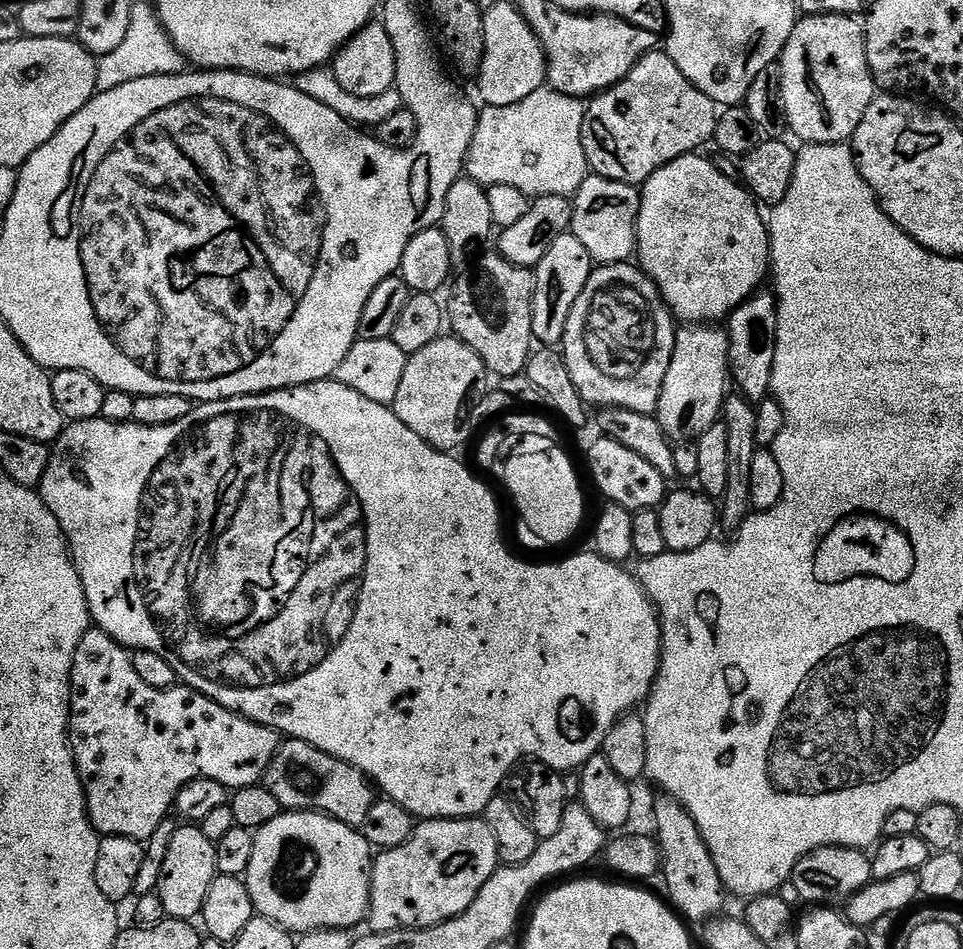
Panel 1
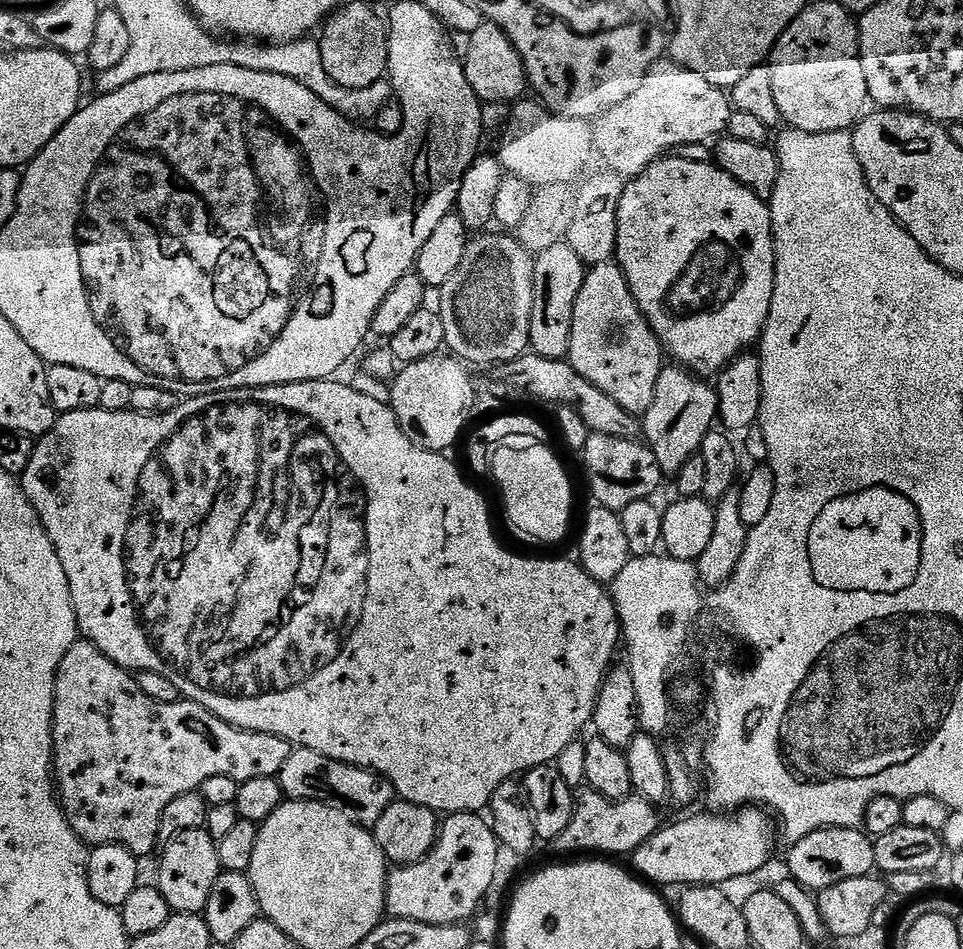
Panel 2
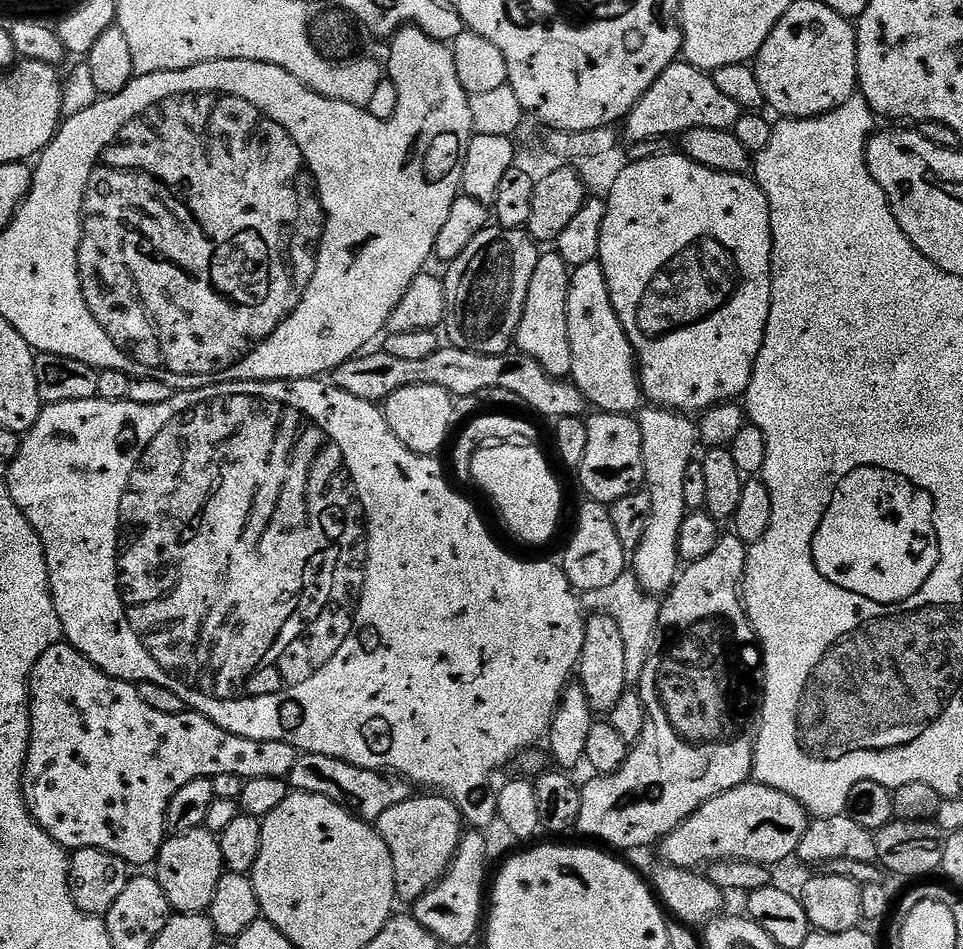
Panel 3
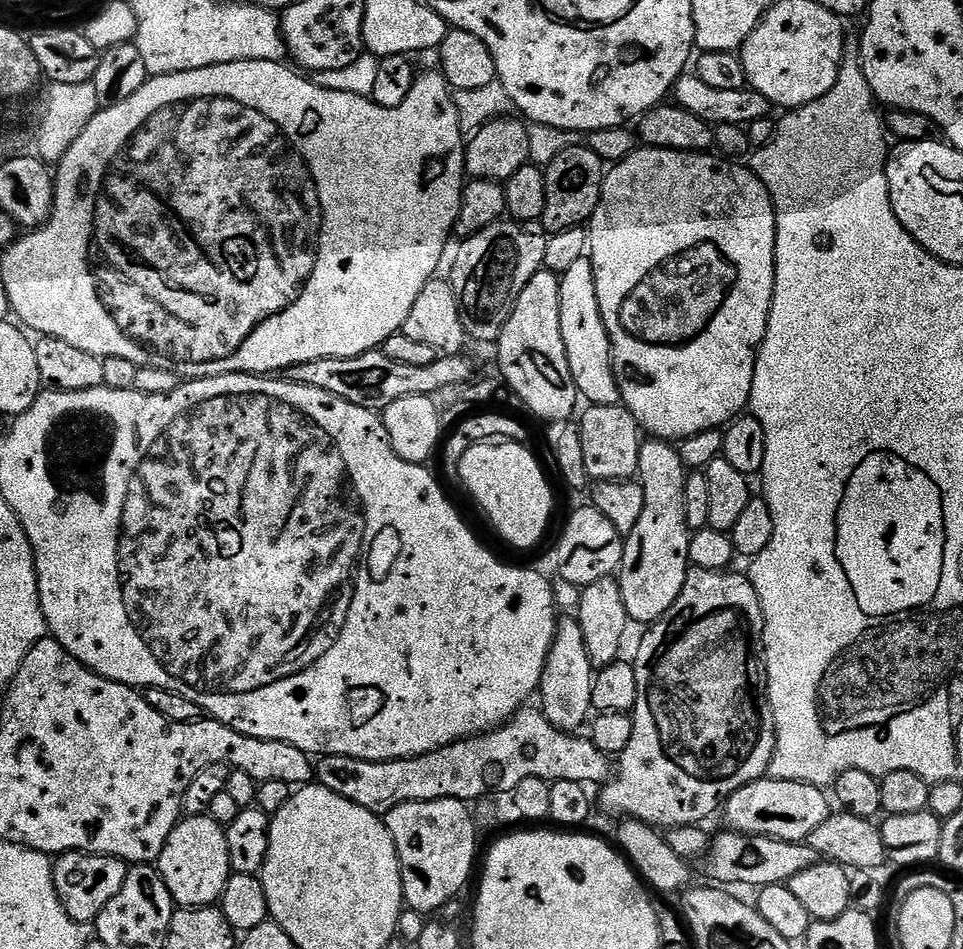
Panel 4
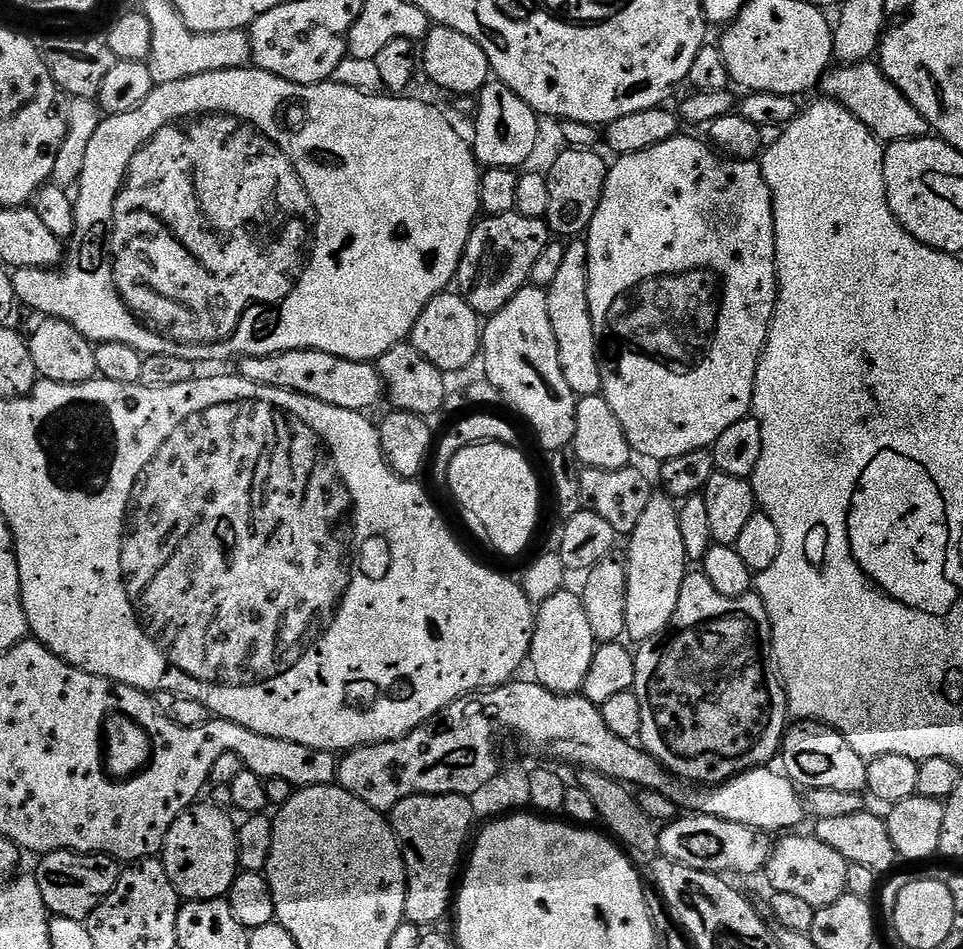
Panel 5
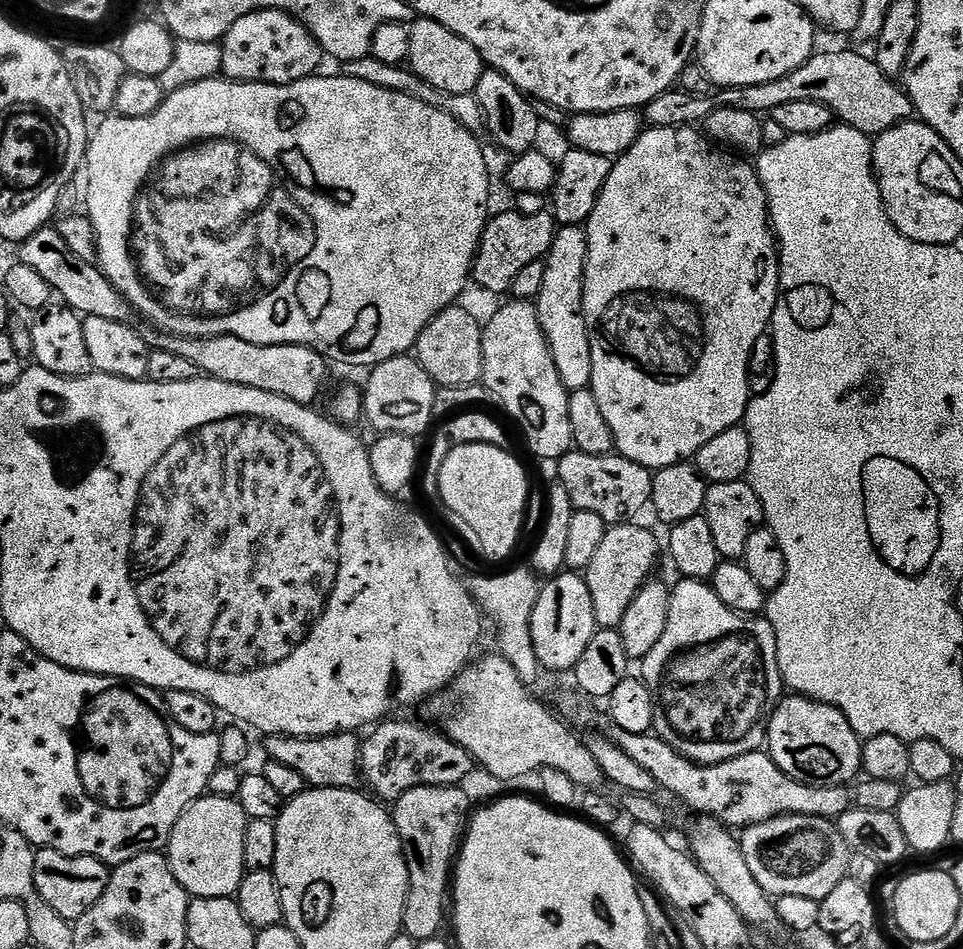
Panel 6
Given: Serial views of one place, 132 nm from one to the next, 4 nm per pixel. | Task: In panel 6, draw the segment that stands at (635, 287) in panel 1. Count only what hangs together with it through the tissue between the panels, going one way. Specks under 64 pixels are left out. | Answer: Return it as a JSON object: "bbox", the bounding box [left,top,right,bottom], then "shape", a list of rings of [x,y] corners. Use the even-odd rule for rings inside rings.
{"bbox":[534,226,594,393],"shape":[[[580,226],[561,227],[543,259],[546,274],[542,281],[542,290],[534,301],[544,337],[554,358],[554,366],[558,370],[558,378],[562,378],[569,393],[589,387],[594,374],[590,334],[584,317],[584,275],[587,257],[587,231]]]}

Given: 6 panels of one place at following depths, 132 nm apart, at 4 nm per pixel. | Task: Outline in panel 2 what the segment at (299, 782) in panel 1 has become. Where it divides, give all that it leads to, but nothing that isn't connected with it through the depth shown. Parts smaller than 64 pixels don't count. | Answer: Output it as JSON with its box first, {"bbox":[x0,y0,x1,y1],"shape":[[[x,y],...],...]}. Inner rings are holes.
{"bbox":[278,747,393,830],"shape":[[[293,747],[286,766],[278,777],[285,797],[290,800],[313,800],[334,806],[346,814],[355,824],[369,830],[375,829],[378,818],[386,814],[393,800],[388,796],[392,783],[369,768],[350,766],[346,762],[331,760],[326,754],[318,754],[309,748]]]}

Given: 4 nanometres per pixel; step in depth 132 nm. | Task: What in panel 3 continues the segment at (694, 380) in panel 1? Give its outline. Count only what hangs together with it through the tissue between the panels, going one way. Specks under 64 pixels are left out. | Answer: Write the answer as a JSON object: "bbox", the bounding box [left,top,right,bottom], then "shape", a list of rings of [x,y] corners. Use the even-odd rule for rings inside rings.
{"bbox":[630,406,698,594],"shape":[[[644,406],[639,409],[638,419],[642,430],[642,462],[644,482],[650,494],[650,522],[646,534],[638,542],[630,556],[630,571],[637,582],[649,593],[664,594],[676,583],[682,568],[678,554],[678,530],[682,528],[686,513],[685,483],[686,466],[694,463],[692,456],[698,449],[698,428],[687,415],[671,408]]]}

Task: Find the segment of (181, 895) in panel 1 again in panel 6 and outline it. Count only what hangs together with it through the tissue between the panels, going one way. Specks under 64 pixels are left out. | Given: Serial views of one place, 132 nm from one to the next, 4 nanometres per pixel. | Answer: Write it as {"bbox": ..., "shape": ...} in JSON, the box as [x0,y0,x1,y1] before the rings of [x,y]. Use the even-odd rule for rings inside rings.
{"bbox":[166,794,248,897],"shape":[[[205,794],[199,800],[195,800],[182,814],[182,818],[178,818],[178,822],[168,839],[166,855],[174,878],[178,878],[180,885],[188,891],[189,897],[235,897],[246,871],[242,858],[242,845],[246,842],[248,821],[248,815],[242,810],[239,800],[211,794]]]}

